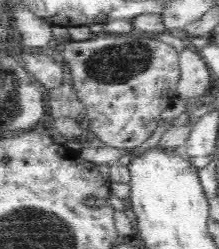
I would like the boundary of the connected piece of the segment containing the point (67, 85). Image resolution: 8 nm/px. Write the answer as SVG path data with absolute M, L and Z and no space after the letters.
M68 77L59 87L46 91L45 102L47 111L53 116L53 119L77 118L79 113L84 113L83 104L75 93L72 80Z

